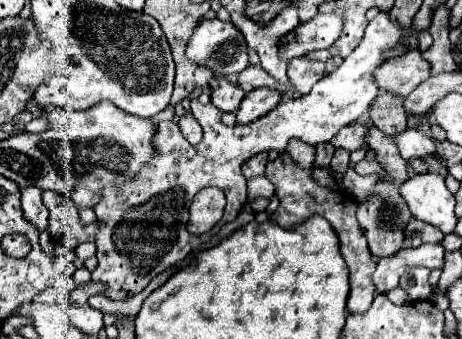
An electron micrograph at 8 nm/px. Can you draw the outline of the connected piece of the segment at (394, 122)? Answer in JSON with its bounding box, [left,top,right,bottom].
[370,92,408,138]

